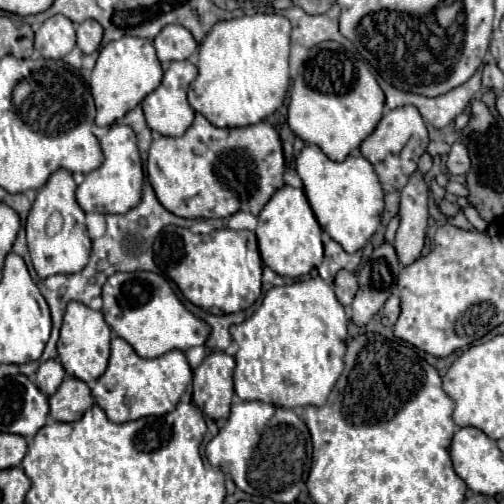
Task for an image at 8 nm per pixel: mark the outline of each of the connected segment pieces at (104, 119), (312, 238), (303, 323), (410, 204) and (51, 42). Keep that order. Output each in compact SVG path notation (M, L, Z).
M126 35L114 43L102 47L96 67L92 69L90 90L96 103L96 125L110 127L134 109L148 93L152 93L162 81L162 67L150 39L138 39Z
M284 185L272 195L272 199L258 215L256 237L258 237L258 247L264 265L282 277L294 279L294 277L308 275L314 267L322 263L322 253L324 253L322 229L302 189Z
M312 277L308 281L272 287L258 311L242 321L240 325L230 327L232 339L238 343L236 369L234 369L234 389L242 401L268 401L276 407L296 409L296 407L322 407L338 381L344 369L346 353L348 317L344 307L338 303L334 289L322 281L322 277Z
M416 171L400 191L400 227L394 239L400 265L412 265L424 247L428 223L428 187L420 171Z
M54 15L42 23L42 27L36 31L34 47L40 51L42 57L48 59L62 59L72 51L76 45L76 33L74 23L66 19L64 15Z

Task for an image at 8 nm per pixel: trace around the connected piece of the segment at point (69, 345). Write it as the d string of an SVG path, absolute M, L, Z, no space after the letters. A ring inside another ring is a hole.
M70 301L64 313L60 339L58 339L58 357L70 377L78 377L82 381L96 381L108 367L110 357L110 325L106 323L102 311L94 311L84 303Z

